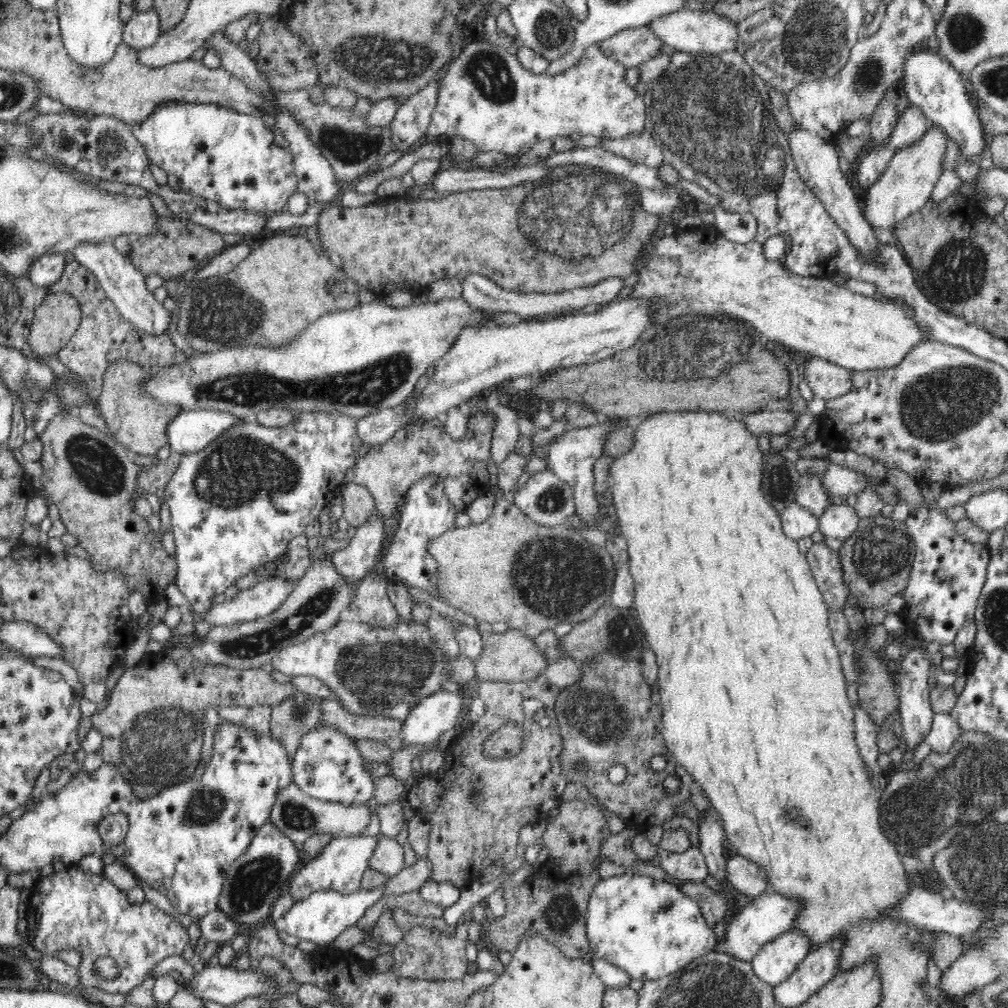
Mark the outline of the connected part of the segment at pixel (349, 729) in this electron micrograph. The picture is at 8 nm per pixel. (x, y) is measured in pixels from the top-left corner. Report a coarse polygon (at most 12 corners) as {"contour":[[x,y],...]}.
{"contour":[[334,698],[324,699],[322,726],[352,740],[378,740],[406,748],[403,722],[351,714]]}

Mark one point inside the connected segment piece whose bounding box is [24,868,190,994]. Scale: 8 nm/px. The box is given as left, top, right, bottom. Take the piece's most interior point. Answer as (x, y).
(72, 910)

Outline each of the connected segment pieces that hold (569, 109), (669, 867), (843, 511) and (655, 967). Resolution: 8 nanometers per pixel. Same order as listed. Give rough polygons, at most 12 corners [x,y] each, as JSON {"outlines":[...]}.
{"outlines":[[[470,43],[425,140],[521,155],[645,128],[624,65],[588,46],[556,76]],[[694,844],[681,853],[660,852],[656,862],[680,881],[710,876]],[[830,504],[817,519],[824,536],[844,543],[861,518],[848,504]],[[630,871],[592,887],[595,957],[658,980],[717,944],[674,883]]]}

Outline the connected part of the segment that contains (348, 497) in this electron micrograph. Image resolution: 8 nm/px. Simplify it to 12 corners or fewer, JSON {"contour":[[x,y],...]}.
{"contour":[[344,481],[343,516],[360,526],[376,509],[364,485]]}

